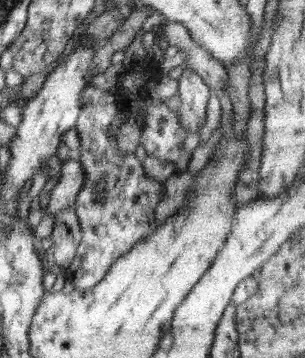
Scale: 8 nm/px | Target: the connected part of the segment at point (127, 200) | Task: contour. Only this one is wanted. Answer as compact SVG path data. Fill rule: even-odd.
M110 104L110 108L102 110L98 116L83 107L81 120L74 127L82 138L79 162L86 176L73 204L82 239L75 258L65 272L66 280L72 282L74 290L83 291L100 283L116 259L129 252L130 248L158 227L155 211L163 196L160 183L146 176L142 161L135 154L119 150L117 138L110 136L109 132L114 114L114 104Z

